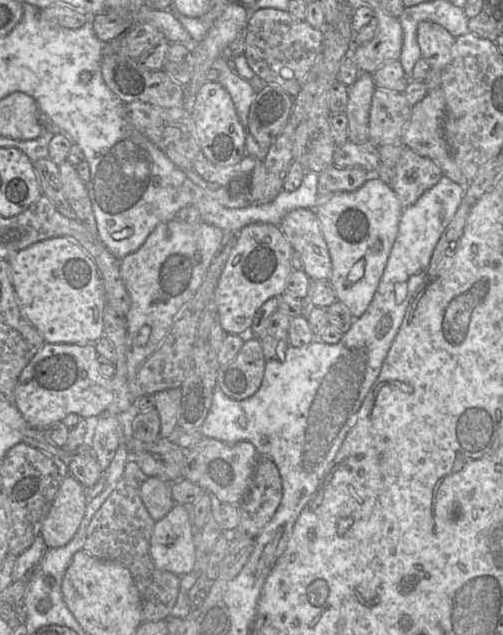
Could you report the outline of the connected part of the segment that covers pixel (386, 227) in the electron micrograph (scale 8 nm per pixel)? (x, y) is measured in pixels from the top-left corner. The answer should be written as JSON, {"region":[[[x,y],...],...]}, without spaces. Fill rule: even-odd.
{"region":[[[374,173],[374,178],[367,180],[355,191],[318,196],[315,210],[331,258],[332,274],[330,281],[335,289],[337,301],[343,303],[354,319],[357,319],[367,310],[379,286],[398,233],[399,221],[404,209],[392,187],[384,183],[377,173]]]}

